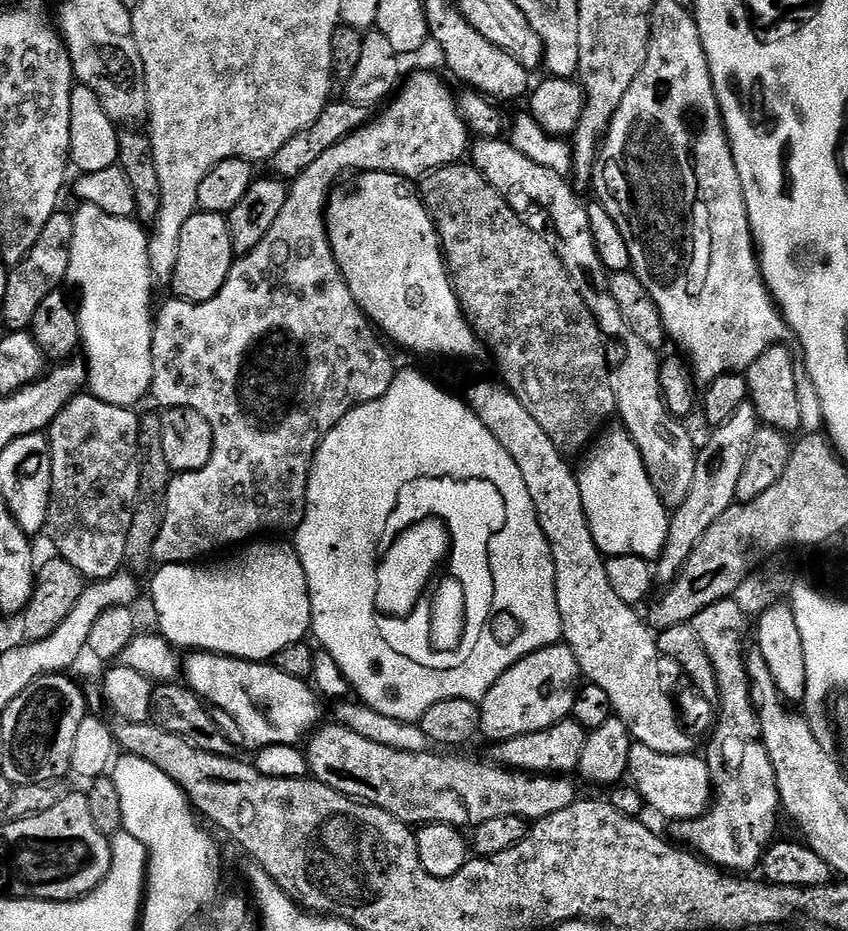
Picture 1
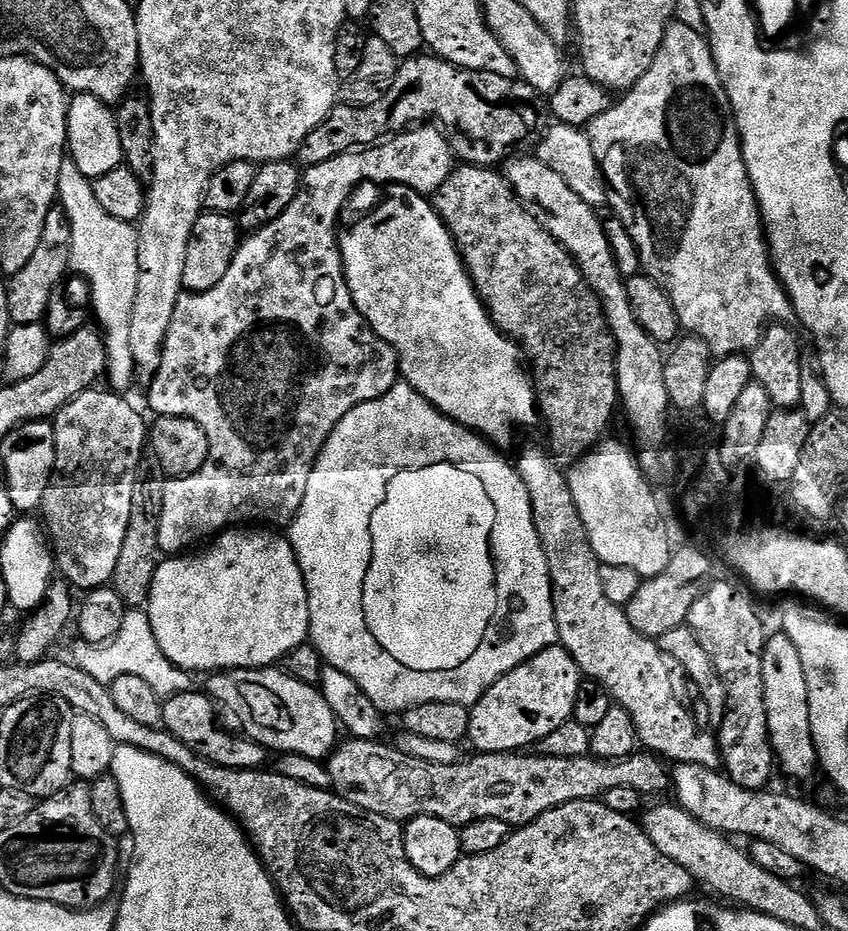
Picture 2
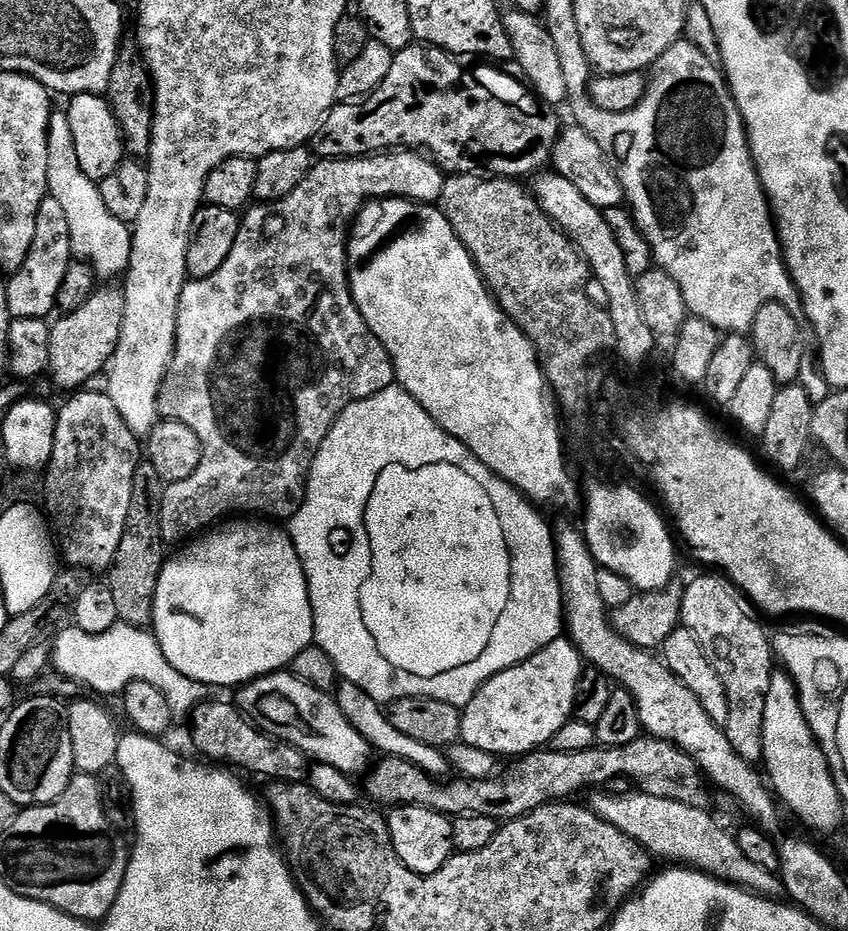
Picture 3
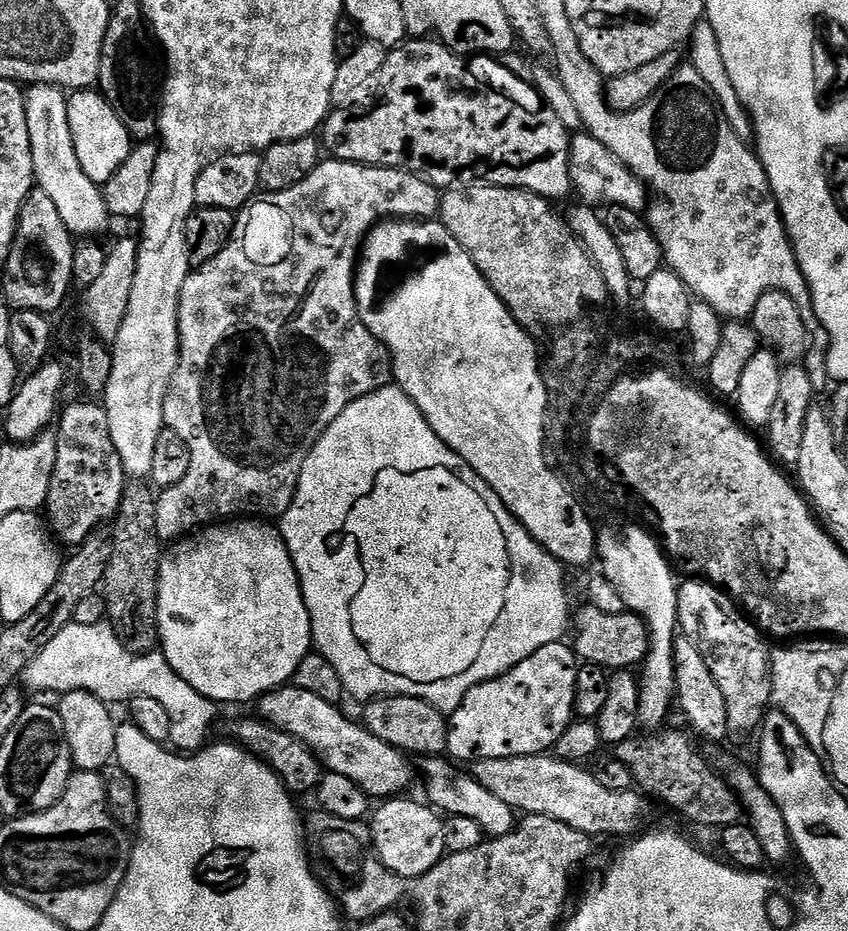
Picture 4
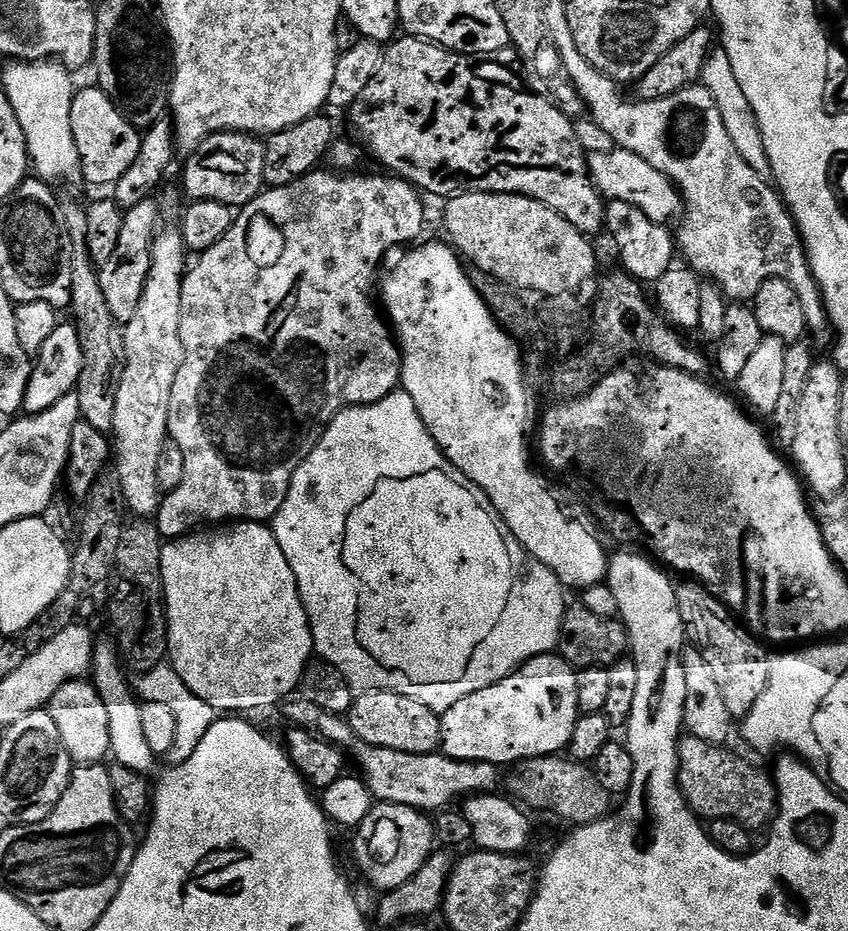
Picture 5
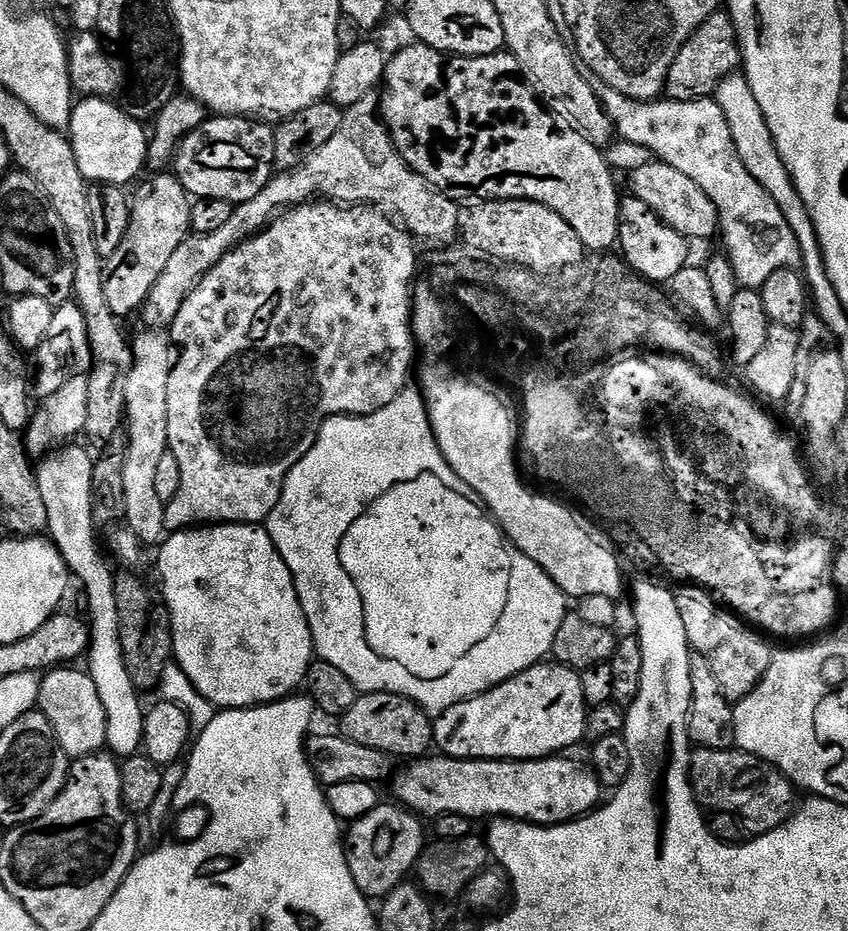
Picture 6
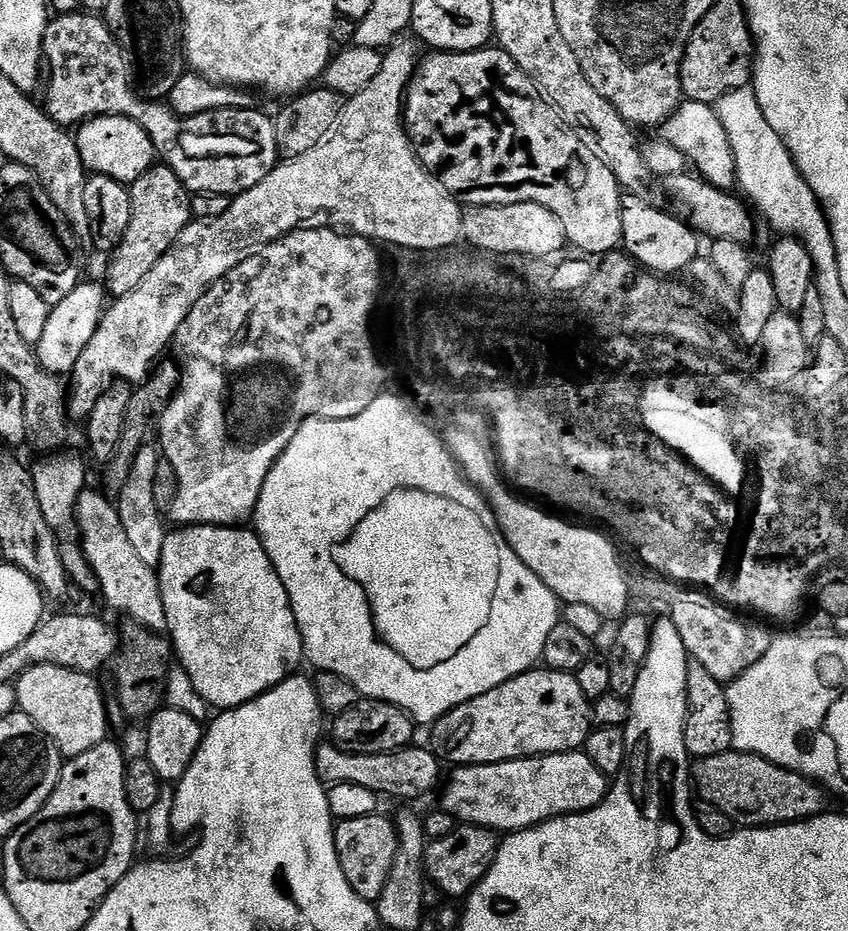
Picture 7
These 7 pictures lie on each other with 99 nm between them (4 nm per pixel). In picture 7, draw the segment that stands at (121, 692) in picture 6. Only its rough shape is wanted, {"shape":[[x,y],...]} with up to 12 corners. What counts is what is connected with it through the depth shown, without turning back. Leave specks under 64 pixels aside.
{"shape":[[59,450],[31,465],[46,522],[60,541],[68,579],[97,591],[80,547],[78,498],[88,468]]}

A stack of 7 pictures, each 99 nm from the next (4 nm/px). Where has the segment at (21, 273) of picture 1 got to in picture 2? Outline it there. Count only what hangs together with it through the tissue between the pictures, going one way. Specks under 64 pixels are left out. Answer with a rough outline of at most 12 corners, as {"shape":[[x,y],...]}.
{"shape":[[64,209],[46,214],[34,258],[8,281],[13,325],[41,323],[72,263]]}

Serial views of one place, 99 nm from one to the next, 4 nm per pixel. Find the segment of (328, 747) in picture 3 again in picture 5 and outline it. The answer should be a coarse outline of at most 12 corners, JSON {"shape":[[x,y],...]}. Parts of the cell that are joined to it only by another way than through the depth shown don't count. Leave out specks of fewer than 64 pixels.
{"shape":[[296,698],[288,724],[350,750],[373,801],[425,814],[492,794],[501,769],[357,741]]}

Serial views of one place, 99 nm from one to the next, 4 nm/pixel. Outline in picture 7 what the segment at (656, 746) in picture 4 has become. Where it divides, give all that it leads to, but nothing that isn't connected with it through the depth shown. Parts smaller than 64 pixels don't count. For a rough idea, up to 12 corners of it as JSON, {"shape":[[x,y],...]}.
{"shape":[[749,752],[694,764],[699,799],[744,828],[825,811],[826,792]]}

